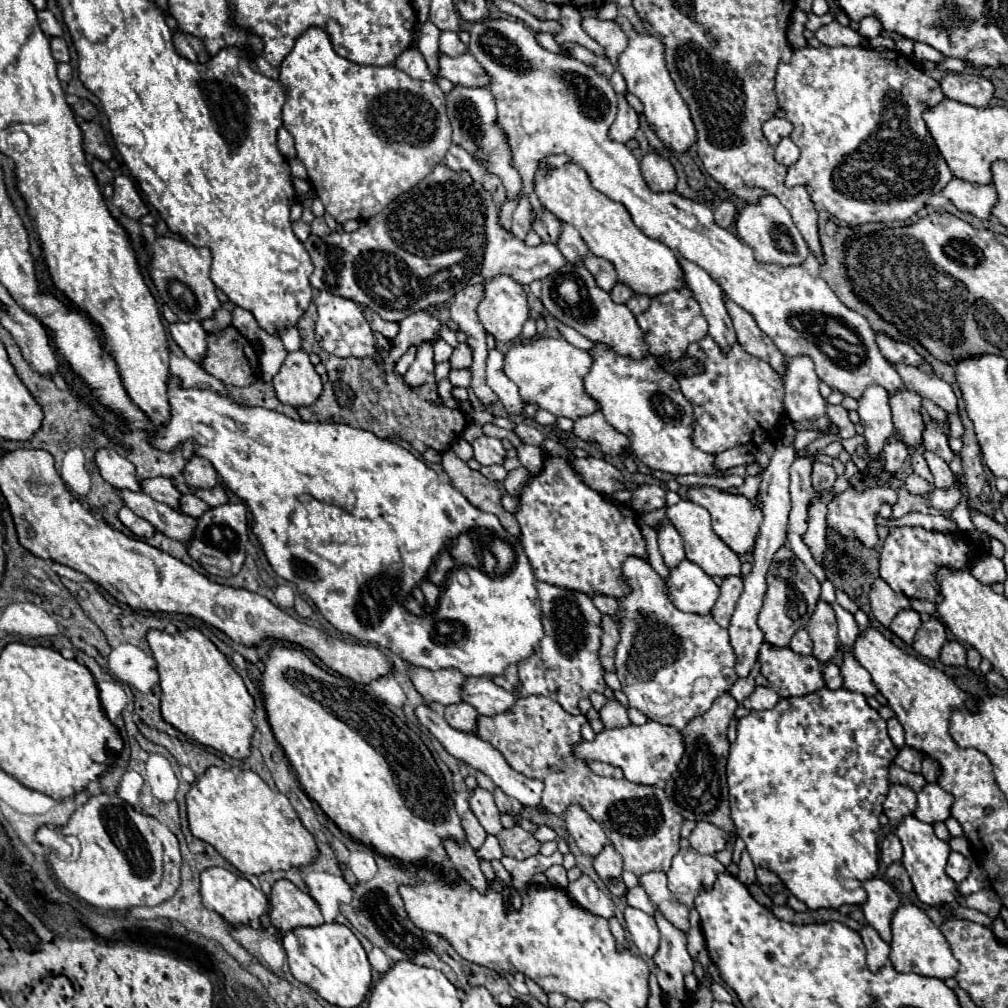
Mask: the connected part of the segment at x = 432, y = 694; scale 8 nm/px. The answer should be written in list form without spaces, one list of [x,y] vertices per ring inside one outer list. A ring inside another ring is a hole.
[[[411,667],[411,681],[415,689],[425,697],[427,703],[441,705],[457,705],[461,701],[461,689],[465,685],[465,675],[457,673],[457,669],[423,669]]]

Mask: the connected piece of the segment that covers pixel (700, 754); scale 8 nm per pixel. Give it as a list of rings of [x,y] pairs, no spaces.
[[[723,693],[721,697],[717,697],[717,701],[709,711],[689,721],[689,725],[683,729],[685,753],[677,765],[679,777],[675,781],[663,783],[665,795],[669,797],[675,813],[691,821],[709,821],[721,827],[725,833],[733,833],[733,823],[729,819],[727,781],[725,781],[725,765],[729,753],[727,727],[737,707],[739,703],[729,693]]]

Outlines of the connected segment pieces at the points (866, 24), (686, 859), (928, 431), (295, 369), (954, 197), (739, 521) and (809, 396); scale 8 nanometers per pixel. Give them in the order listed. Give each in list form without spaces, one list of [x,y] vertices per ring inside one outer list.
[[[865,17],[861,23],[859,23],[859,35],[863,35],[865,39],[873,39],[873,37],[879,37],[883,31],[883,25],[877,17]]]
[[[681,849],[673,857],[673,865],[667,871],[669,877],[669,889],[677,893],[681,885],[689,887],[687,895],[679,895],[681,899],[695,897],[703,885],[713,885],[719,871],[725,871],[725,867],[715,861],[711,855],[701,855],[695,849]]]
[[[931,419],[925,429],[923,429],[923,445],[927,451],[937,453],[939,457],[943,457],[945,461],[953,459],[953,451],[949,449],[949,431],[943,423]]]
[[[303,349],[287,353],[279,373],[273,377],[273,387],[277,399],[295,409],[313,405],[323,391],[321,377]]]
[[[953,177],[949,185],[941,191],[951,203],[965,211],[971,213],[979,219],[987,219],[991,215],[991,207],[997,201],[997,193],[993,185],[981,185],[981,183],[969,183]]]
[[[691,487],[687,491],[687,499],[709,511],[715,535],[725,545],[729,545],[737,555],[745,555],[747,551],[753,549],[759,525],[763,521],[763,513],[759,509],[753,509],[753,499],[747,499],[745,495],[733,495],[733,493],[717,489],[717,487]]]
[[[791,357],[787,361],[787,371],[785,371],[785,413],[791,417],[795,429],[827,429],[831,425],[831,421],[825,415],[825,399],[819,395],[819,377],[815,375],[815,367],[811,357]]]

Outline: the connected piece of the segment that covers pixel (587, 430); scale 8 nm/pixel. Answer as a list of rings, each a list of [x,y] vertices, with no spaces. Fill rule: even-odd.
[[[595,411],[591,415],[575,419],[573,435],[583,439],[583,441],[589,441],[597,449],[601,449],[605,455],[615,455],[617,457],[623,449],[629,447],[629,439],[625,435],[621,435],[619,431],[615,431],[605,421],[601,411]]]

